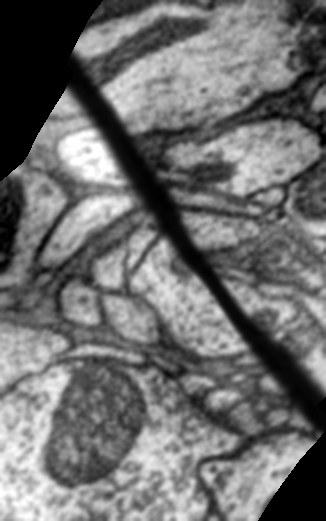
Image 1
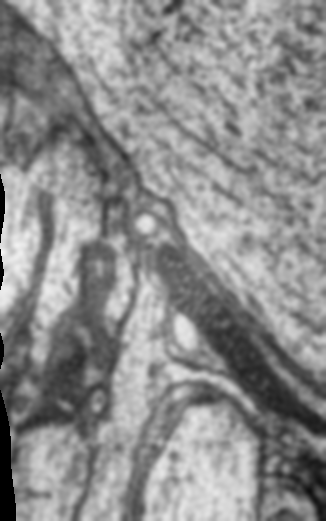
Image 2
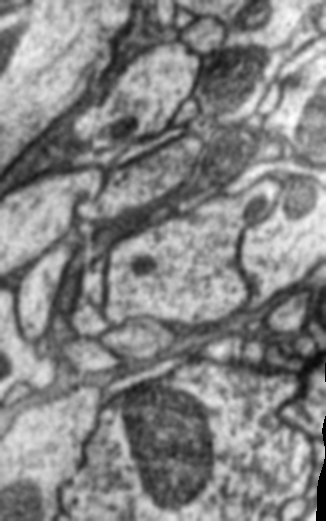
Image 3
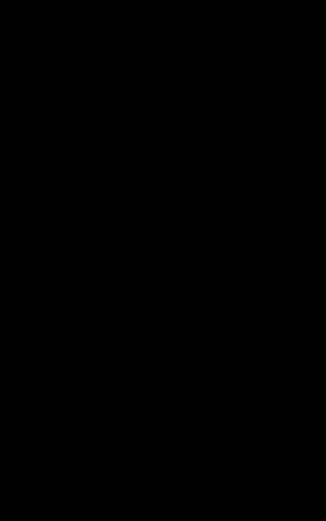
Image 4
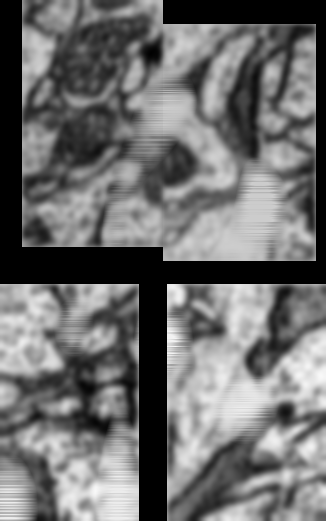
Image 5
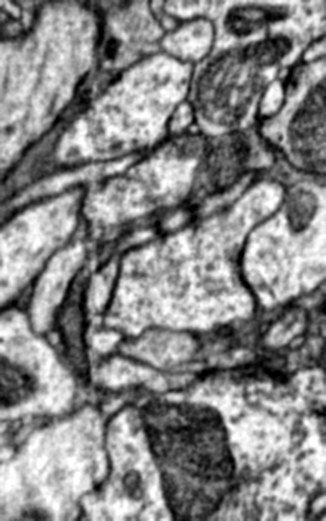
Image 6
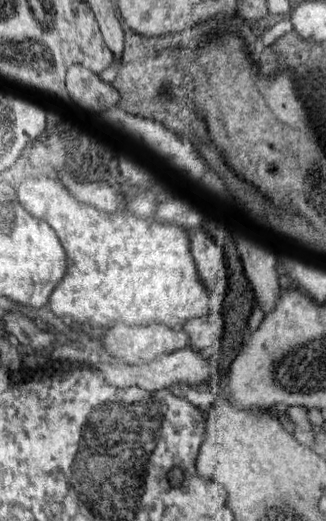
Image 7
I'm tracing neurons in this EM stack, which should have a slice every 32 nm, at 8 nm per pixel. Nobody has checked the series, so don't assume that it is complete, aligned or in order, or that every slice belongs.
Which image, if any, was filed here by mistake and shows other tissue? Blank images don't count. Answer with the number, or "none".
2

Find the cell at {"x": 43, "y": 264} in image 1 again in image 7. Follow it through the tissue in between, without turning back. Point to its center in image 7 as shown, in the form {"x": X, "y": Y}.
{"x": 260, "y": 269}

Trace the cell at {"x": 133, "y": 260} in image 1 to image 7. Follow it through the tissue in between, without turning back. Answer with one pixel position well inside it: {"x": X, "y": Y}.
{"x": 211, "y": 269}

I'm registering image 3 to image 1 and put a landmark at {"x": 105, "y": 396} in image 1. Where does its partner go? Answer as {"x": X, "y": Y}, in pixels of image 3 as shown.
{"x": 159, "y": 414}

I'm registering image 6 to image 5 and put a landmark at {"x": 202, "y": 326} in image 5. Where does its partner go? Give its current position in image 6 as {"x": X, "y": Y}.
{"x": 6, "y": 25}

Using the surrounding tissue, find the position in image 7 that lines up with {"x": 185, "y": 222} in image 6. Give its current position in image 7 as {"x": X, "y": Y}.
{"x": 121, "y": 208}

